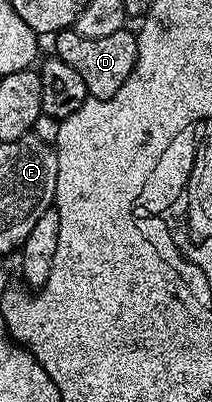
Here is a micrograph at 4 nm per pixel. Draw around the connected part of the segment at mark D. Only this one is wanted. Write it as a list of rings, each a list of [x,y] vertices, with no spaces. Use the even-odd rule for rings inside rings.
[[[71,28],[58,31],[53,35],[52,42],[54,42],[53,53],[83,78],[86,93],[91,98],[116,96],[124,80],[128,80],[128,76],[133,72],[138,59],[138,36],[129,29],[112,32],[112,36],[89,38],[80,36]]]

